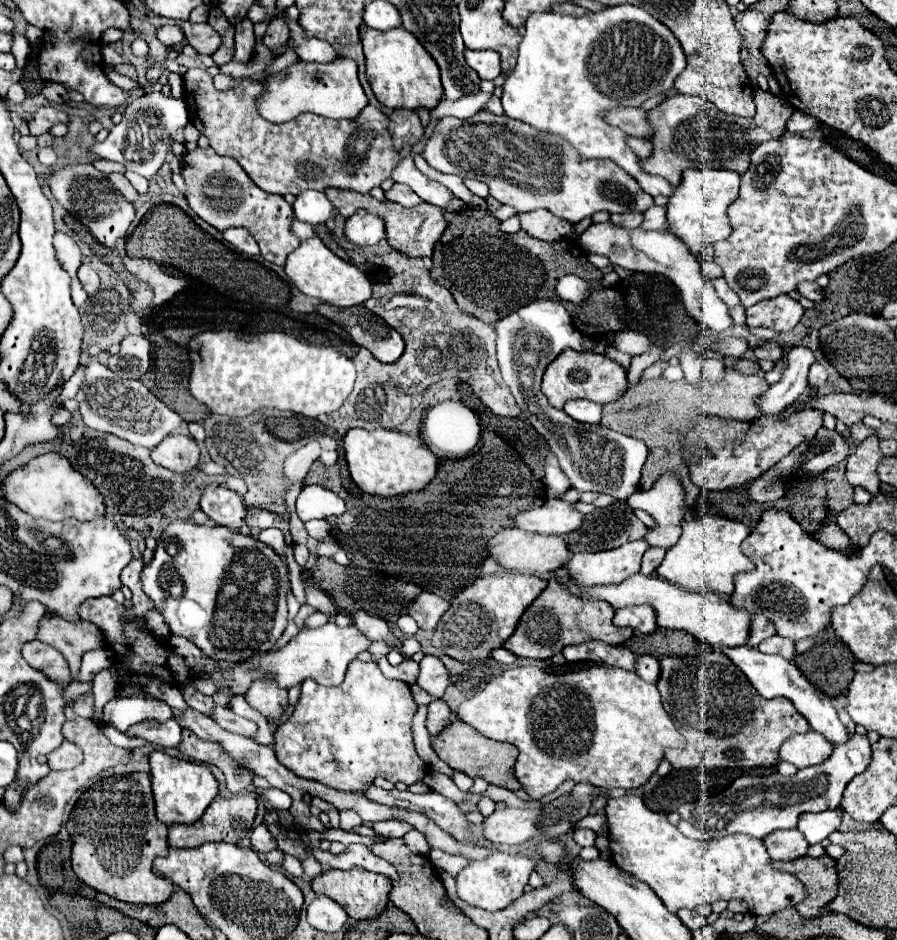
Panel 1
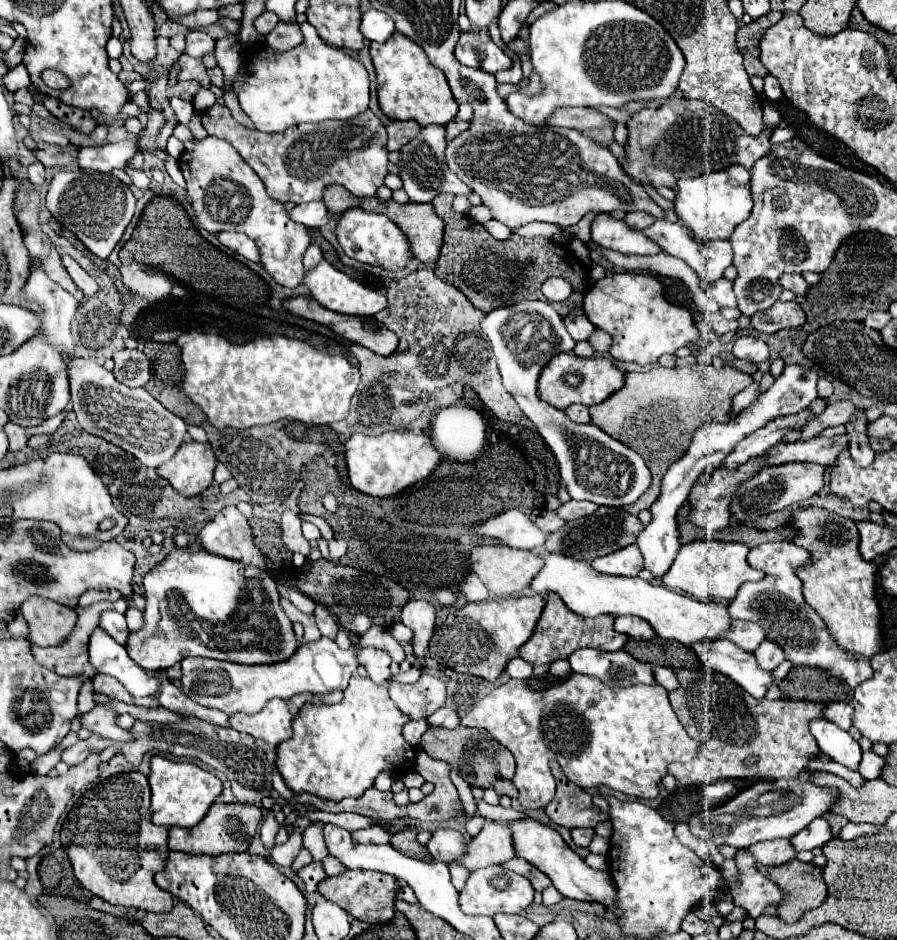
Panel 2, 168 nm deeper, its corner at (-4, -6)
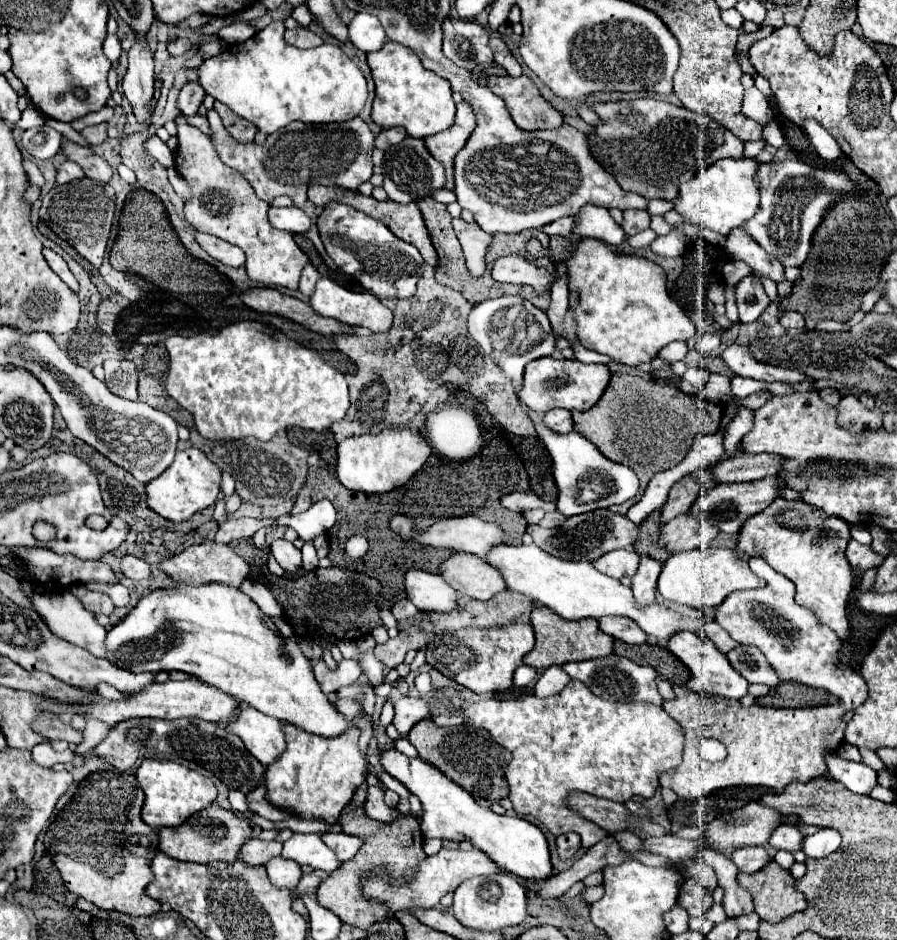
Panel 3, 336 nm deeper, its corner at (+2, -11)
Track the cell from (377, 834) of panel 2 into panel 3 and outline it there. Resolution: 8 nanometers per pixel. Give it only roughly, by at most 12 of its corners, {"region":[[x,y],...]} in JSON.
{"region":[[326,833],[322,841],[348,861],[362,847],[362,837]]}

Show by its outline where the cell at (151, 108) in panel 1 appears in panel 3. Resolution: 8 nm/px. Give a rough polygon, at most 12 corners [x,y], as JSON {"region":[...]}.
{"region":[[64,161],[58,167],[58,185],[70,183],[84,175],[74,161]]}

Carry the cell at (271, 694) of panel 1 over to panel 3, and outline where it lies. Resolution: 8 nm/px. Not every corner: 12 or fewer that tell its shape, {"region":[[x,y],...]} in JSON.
{"region":[[250,705],[226,731],[262,765],[286,749],[282,721]]}

